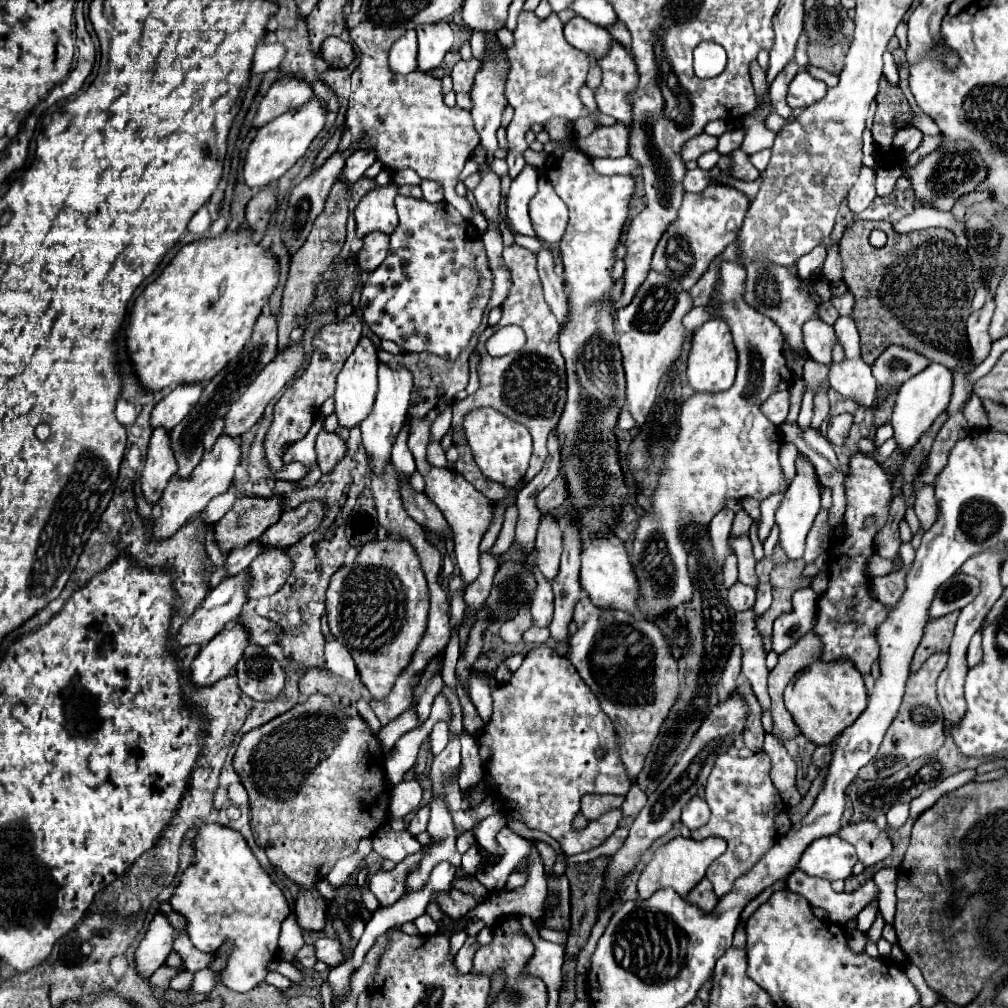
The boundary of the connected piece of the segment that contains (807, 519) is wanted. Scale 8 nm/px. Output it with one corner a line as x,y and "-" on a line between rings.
798,454
796,478
788,486
786,498
776,512
776,524
780,526
780,544
782,544
784,552
790,556
790,560
802,558
802,554
804,554
806,534
820,510
820,490
822,490
822,484
820,484
820,478
818,478
818,472
816,472
812,460
806,454

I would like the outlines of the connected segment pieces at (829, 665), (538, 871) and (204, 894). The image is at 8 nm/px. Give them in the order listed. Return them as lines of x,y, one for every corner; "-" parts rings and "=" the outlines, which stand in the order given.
816,660
790,680
784,692
784,704
808,740
814,744
830,744
864,712
868,694
864,678
852,660
=
534,848
530,854
530,876
528,882
512,892
508,890
494,890
488,900
476,908
476,918
480,918
486,926
492,926
498,922
498,918
506,916
506,912
514,914
528,914
534,922
540,920
544,898
546,898
546,878
544,878
544,866
540,860
538,850
=
204,824
196,836
196,862
182,874
180,884
172,896
172,908
184,916
186,934
190,936
196,948
218,948
222,942
232,940
234,950
230,952
228,966
218,974
224,986
232,986
234,992
248,992
256,988
266,974
270,972
270,964
276,960
278,952
278,934
282,920
290,914
290,906
284,898
282,890
272,882
272,878
264,872
260,862
254,858
246,840
240,832
230,830
220,824

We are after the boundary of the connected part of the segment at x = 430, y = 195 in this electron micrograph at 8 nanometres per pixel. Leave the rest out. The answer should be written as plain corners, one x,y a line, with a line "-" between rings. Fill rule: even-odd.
422,180
420,188
422,188
422,194
424,194
424,198
428,202
440,202
440,200
444,200
444,192
442,192
442,186
438,182
434,182
434,180

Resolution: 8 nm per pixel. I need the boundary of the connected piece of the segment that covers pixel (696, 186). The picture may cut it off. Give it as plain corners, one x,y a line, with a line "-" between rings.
694,168
694,170
688,170
686,172
686,176
684,176
684,180
682,180
682,186
684,186
684,190
688,192
700,192
700,190
704,190
710,182
714,182
714,178
706,172
706,170
702,170
702,168

